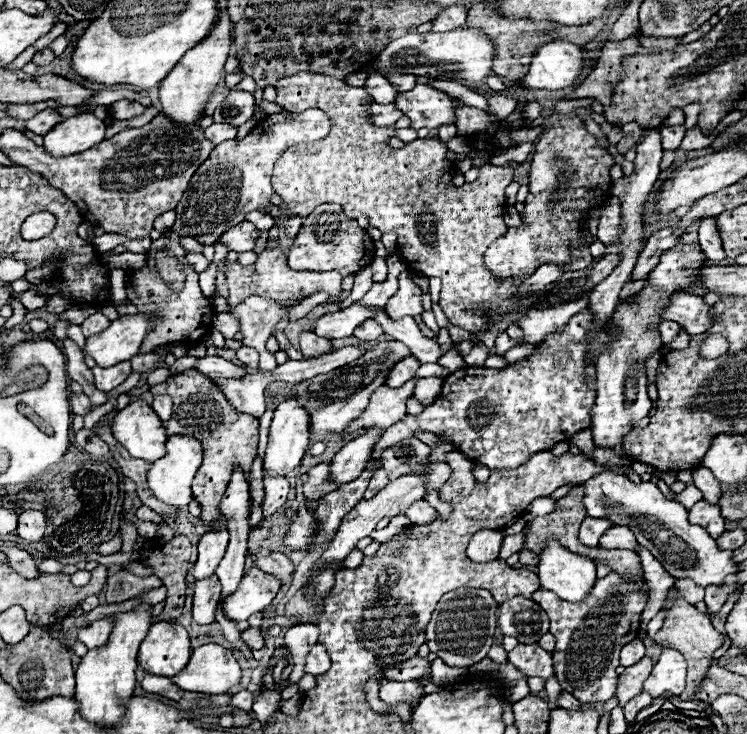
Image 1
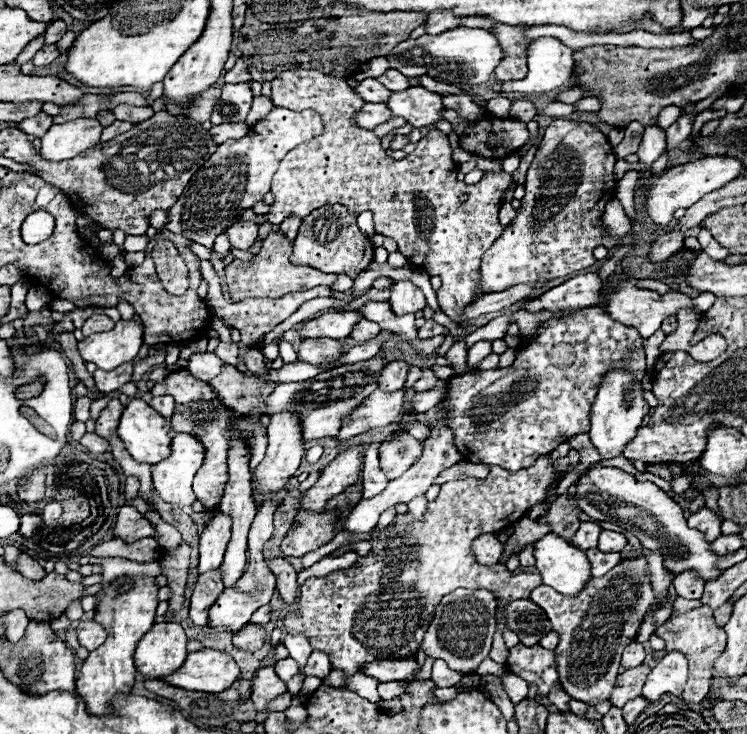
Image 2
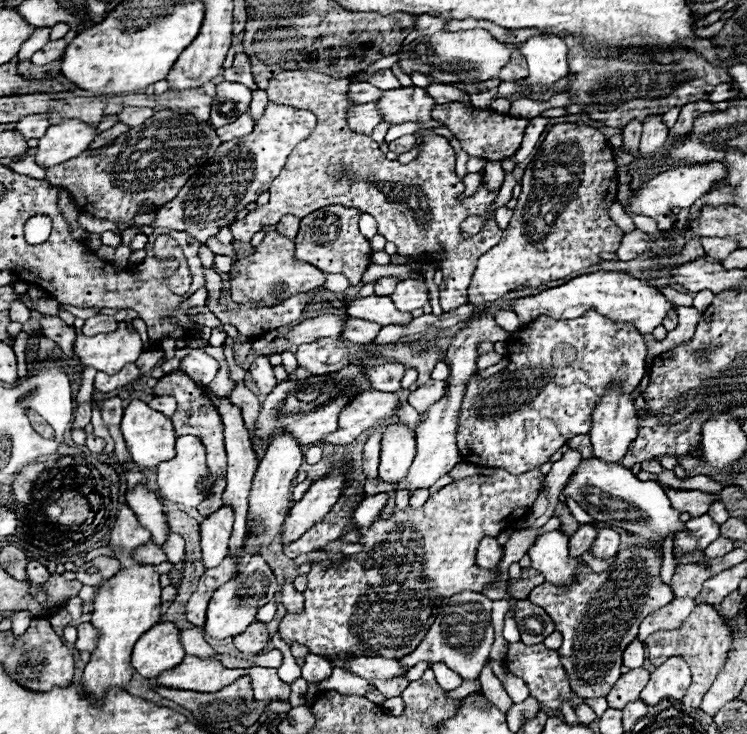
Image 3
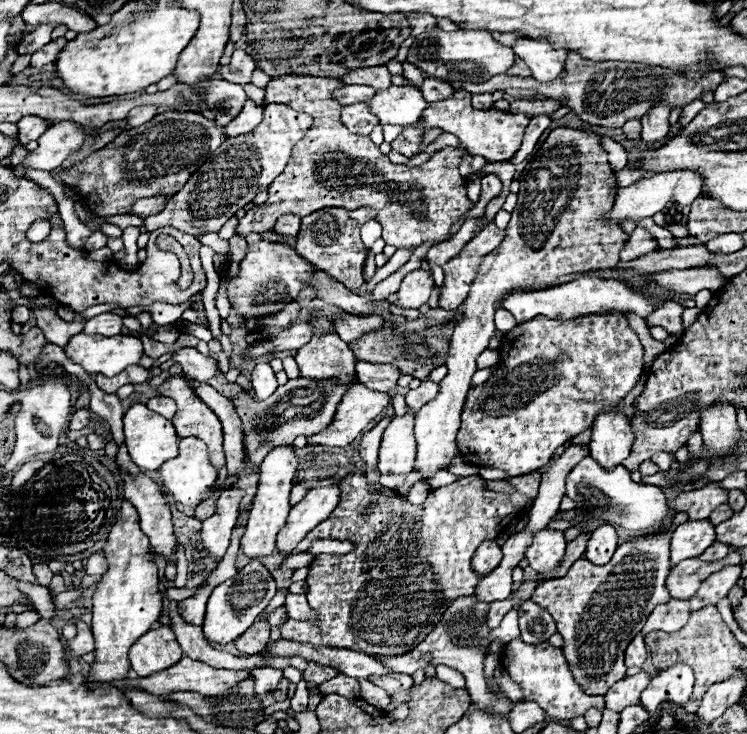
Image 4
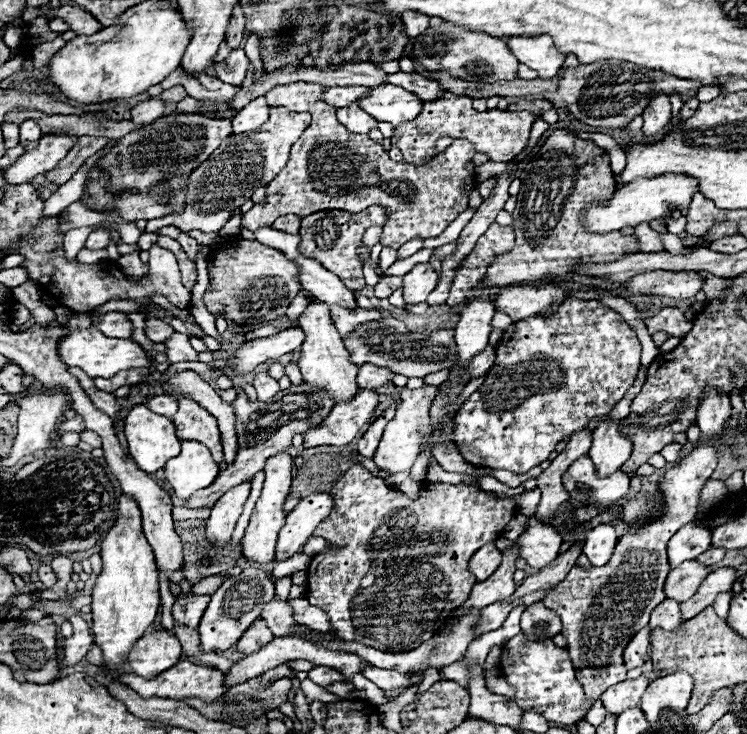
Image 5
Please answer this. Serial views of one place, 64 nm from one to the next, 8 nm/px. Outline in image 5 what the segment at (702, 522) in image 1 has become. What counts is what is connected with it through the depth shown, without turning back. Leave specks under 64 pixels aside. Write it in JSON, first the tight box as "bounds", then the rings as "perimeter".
{"bounds":[668,522,712,568],"perimeter":[[[694,522],[684,524],[684,528],[680,528],[668,542],[670,568],[676,568],[686,560],[696,560],[710,548],[710,540],[712,532],[708,528],[700,528]]]}

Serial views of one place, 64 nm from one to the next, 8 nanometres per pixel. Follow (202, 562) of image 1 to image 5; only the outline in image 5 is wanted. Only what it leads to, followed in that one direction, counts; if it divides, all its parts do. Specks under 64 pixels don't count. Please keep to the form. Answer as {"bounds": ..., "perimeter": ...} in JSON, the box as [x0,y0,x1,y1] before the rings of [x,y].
{"bounds":[206,480,250,548],"perimeter":[[[244,480],[236,488],[228,490],[214,506],[206,524],[206,536],[214,546],[224,548],[224,544],[232,538],[236,522],[242,514],[246,498],[250,494],[250,480]]]}

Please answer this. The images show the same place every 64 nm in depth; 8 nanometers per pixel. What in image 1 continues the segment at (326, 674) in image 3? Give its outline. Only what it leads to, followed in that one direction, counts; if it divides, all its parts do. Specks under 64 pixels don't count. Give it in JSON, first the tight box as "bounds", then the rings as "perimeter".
{"bounds":[306,644,330,676],"perimeter":[[[314,644],[308,658],[306,658],[306,674],[312,674],[312,676],[320,676],[324,672],[328,672],[330,668],[330,658],[326,654],[326,648],[320,646],[320,644]]]}

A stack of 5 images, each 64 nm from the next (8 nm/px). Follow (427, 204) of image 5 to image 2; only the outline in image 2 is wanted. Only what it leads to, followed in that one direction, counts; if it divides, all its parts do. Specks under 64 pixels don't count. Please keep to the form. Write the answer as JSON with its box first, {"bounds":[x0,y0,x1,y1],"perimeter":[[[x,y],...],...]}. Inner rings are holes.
{"bounds":[226,70,512,318],"perimeter":[[[288,70],[272,80],[272,102],[274,106],[284,106],[292,110],[316,110],[322,116],[324,132],[316,136],[316,140],[302,142],[294,150],[290,150],[280,162],[278,172],[272,178],[272,194],[274,202],[270,204],[270,212],[264,218],[270,224],[280,224],[280,220],[288,216],[304,218],[312,210],[326,204],[342,204],[352,212],[370,210],[374,214],[376,234],[388,236],[398,242],[398,252],[406,258],[414,258],[414,266],[424,268],[430,276],[440,276],[444,282],[444,290],[438,290],[438,304],[448,318],[460,318],[462,308],[476,300],[476,278],[480,268],[480,256],[502,236],[504,226],[498,222],[498,210],[504,190],[510,186],[512,175],[484,172],[479,183],[464,184],[456,180],[456,164],[452,160],[452,148],[448,146],[446,134],[440,130],[430,130],[416,146],[412,154],[404,160],[394,160],[386,152],[382,152],[380,140],[374,132],[364,132],[354,126],[352,116],[362,108],[364,100],[356,96],[356,92],[348,86],[346,78],[326,76],[318,70]],[[326,168],[326,170],[324,170]],[[466,194],[467,198],[460,198]],[[240,220],[238,224],[232,224],[232,226],[226,230],[228,236],[230,236],[232,248],[248,250],[248,248],[256,242],[258,228],[260,228],[260,222],[256,222],[256,220],[246,220],[246,222]],[[424,262],[424,264],[422,264]]]}

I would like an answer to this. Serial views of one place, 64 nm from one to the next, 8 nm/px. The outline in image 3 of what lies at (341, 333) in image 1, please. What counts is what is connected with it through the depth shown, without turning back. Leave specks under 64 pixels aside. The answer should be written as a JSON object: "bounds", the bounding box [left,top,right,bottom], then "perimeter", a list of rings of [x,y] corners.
{"bounds":[286,316,344,346],"perimeter":[[[318,316],[318,318],[308,318],[300,324],[296,324],[294,328],[290,328],[286,332],[286,340],[294,346],[300,344],[308,344],[316,338],[340,338],[344,326],[344,318],[340,316]]]}

